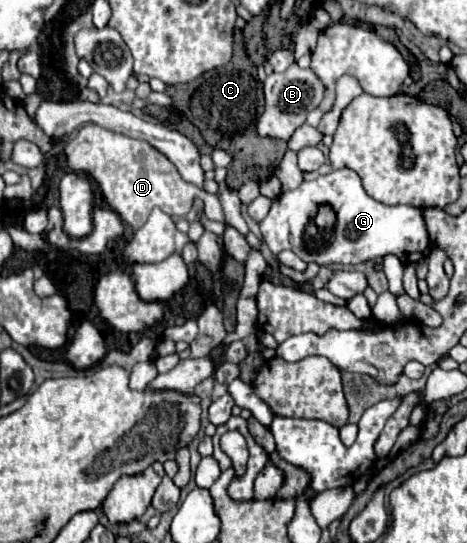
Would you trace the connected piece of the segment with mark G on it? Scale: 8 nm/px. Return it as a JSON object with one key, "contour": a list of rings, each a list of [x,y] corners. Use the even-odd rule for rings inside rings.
{"contour":[[[334,170],[318,180],[302,182],[294,190],[282,192],[272,200],[270,212],[258,222],[260,232],[272,254],[294,250],[304,262],[326,264],[360,264],[378,260],[382,254],[396,254],[402,264],[422,262],[430,252],[430,238],[424,226],[420,208],[416,206],[388,206],[366,194],[358,174],[352,170]],[[320,206],[332,206],[336,212],[334,230],[328,236],[306,236],[310,216],[318,214]]]}

